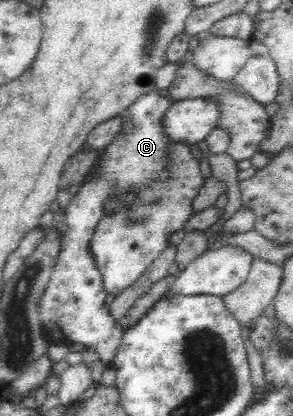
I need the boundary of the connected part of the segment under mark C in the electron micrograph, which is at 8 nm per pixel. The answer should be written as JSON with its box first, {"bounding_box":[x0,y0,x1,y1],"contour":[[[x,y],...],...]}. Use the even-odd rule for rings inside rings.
{"bounding_box":[41,89,173,368],"contour":[[[155,89],[143,94],[125,109],[126,127],[104,146],[98,154],[96,167],[90,171],[79,190],[71,196],[69,204],[62,208],[67,219],[66,236],[61,242],[58,262],[53,268],[49,286],[41,298],[42,327],[50,333],[53,342],[78,343],[97,352],[97,358],[105,368],[110,368],[121,346],[125,328],[117,322],[115,313],[103,305],[106,292],[89,251],[89,240],[99,222],[105,217],[105,207],[112,200],[125,198],[127,194],[169,179],[171,159],[169,146],[173,142],[165,134],[163,118],[173,102],[155,93]]]}

